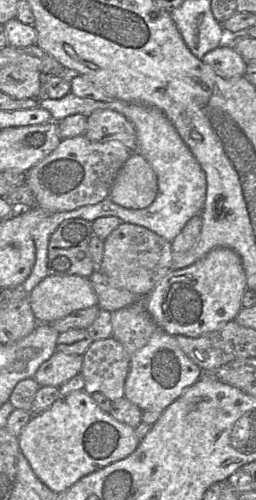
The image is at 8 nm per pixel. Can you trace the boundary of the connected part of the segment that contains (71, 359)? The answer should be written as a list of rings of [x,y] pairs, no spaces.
[[[56,351],[44,362],[33,379],[40,387],[56,387],[72,379],[81,372],[83,356]]]

